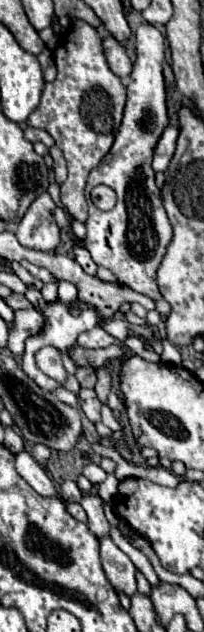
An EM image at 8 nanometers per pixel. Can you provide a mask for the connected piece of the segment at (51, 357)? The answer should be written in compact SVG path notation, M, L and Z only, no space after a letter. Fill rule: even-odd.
M45 346L41 348L37 354L35 354L35 360L37 360L37 366L53 380L57 380L59 384L65 384L67 382L67 370L63 366L63 360L61 360L61 352L55 348L55 346Z

